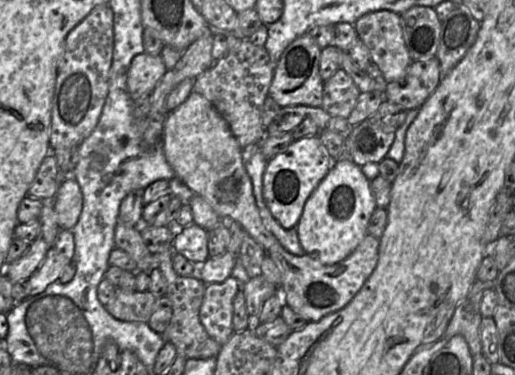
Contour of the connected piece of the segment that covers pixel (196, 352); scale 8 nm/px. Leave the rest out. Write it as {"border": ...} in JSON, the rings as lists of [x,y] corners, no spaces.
{"border":[[[173,249],[158,255],[158,269],[162,272],[168,297],[172,303],[173,315],[164,334],[176,348],[177,353],[186,359],[216,358],[222,345],[212,339],[200,322],[199,311],[203,302],[206,285],[196,274],[182,277],[176,273],[172,266]]]}

